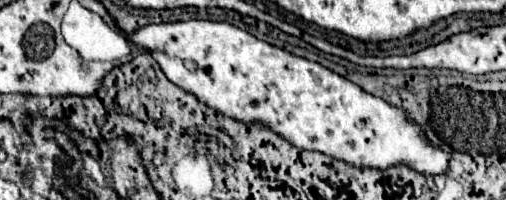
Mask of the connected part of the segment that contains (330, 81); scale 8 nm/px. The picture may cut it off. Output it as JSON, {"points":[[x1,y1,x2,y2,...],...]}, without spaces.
{"points":[[186,20,170,24,146,24,138,28,130,40,152,54,168,80,194,94,200,102,234,120,264,122,298,148,316,150,354,166,388,168,394,164,410,164,422,174,440,174,448,168,448,154,430,146,424,140,420,128,406,118,404,110,368,94,358,84,338,76,318,62,298,58,282,48,254,38,252,34,228,22]]}

